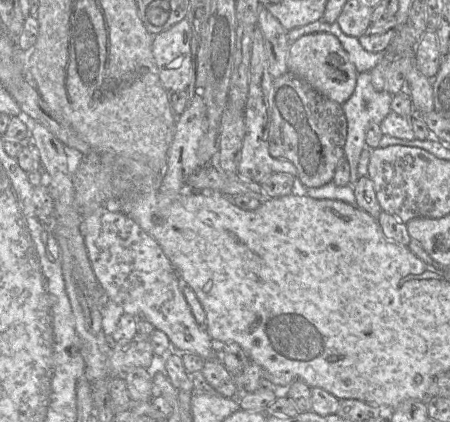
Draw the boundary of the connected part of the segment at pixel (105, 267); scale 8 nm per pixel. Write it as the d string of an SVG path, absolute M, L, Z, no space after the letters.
M101 207L82 218L81 233L95 276L112 303L119 305L125 314L143 318L156 330L165 333L174 351L195 353L204 360L216 357L213 351L213 339L204 327L197 324L182 291L184 284L171 262L159 244L133 219L119 208Z

